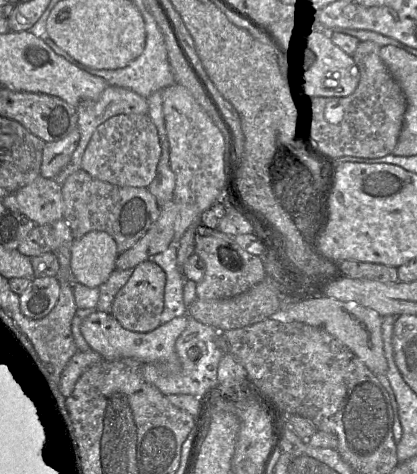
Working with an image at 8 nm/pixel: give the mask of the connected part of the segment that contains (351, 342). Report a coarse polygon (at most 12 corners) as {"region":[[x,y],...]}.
{"region":[[324,295],[270,319],[322,328],[386,375],[382,316]]}

